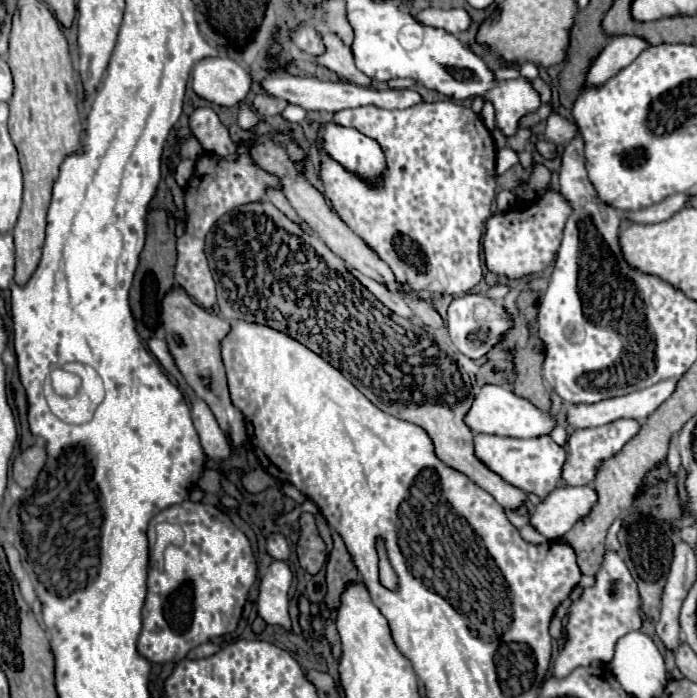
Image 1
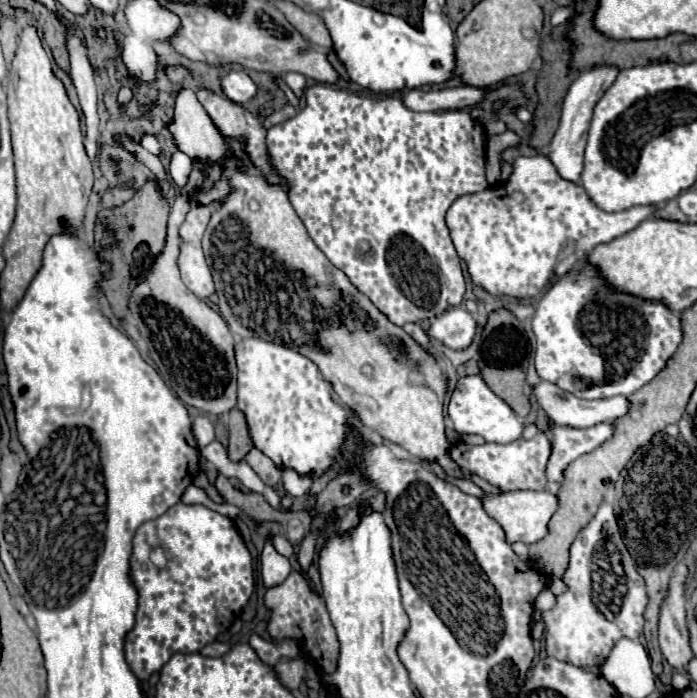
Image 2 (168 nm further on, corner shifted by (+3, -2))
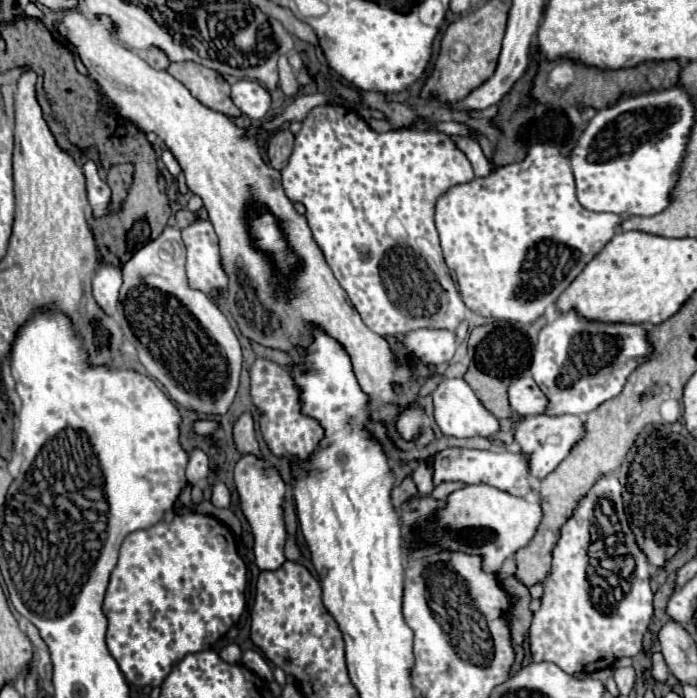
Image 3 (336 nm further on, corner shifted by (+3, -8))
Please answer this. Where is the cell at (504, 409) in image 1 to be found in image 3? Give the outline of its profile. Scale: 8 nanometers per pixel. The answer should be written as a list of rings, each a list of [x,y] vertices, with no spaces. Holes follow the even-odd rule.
[[[443,378],[433,392],[433,404],[435,404],[435,422],[445,436],[491,438],[501,430],[499,420],[481,404],[481,400],[475,396],[471,386],[463,378]]]

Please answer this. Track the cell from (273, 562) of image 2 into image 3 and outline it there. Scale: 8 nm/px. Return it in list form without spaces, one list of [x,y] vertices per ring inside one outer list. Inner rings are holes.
[[[243,456],[235,466],[235,484],[241,498],[243,514],[247,516],[253,538],[255,538],[255,562],[259,570],[279,570],[285,564],[283,544],[285,544],[285,522],[283,522],[283,498],[285,498],[285,482],[281,476],[265,462],[255,456]]]

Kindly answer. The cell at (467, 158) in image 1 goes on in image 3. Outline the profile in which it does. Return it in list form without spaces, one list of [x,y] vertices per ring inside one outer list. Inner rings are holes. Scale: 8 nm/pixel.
[[[341,104],[315,106],[295,134],[293,152],[281,176],[287,198],[305,206],[313,240],[363,322],[375,334],[397,336],[419,328],[455,330],[463,322],[467,308],[443,258],[435,228],[435,204],[449,188],[471,182],[475,176],[469,158],[447,134],[431,130],[423,118],[407,128],[375,132],[353,108]],[[391,220],[399,220],[399,236],[389,232]]]

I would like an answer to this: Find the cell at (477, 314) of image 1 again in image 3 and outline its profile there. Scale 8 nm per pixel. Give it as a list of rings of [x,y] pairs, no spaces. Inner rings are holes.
[[[413,330],[405,338],[413,360],[421,362],[449,362],[457,350],[457,336],[453,330]]]

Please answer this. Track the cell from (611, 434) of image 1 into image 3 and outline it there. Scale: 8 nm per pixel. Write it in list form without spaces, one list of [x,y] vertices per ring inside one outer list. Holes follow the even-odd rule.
[[[539,414],[539,416],[527,416],[519,428],[515,430],[515,440],[521,444],[521,452],[525,450],[531,458],[531,474],[537,480],[543,480],[547,474],[551,474],[563,458],[573,450],[573,446],[583,440],[585,436],[585,422],[579,416],[573,414],[563,414],[563,416],[549,416],[549,414]]]

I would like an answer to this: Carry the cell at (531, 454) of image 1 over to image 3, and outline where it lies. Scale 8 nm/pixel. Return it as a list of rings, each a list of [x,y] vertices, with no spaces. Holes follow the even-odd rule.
[[[447,448],[433,456],[431,460],[435,474],[435,484],[459,480],[465,484],[489,484],[513,496],[525,496],[531,492],[529,484],[529,460],[523,452],[509,452],[509,450],[467,450],[467,448]]]

